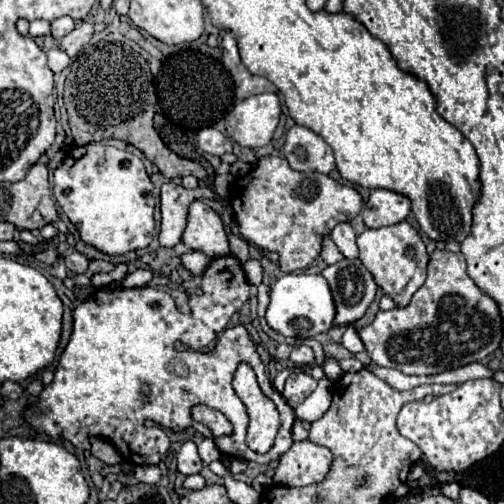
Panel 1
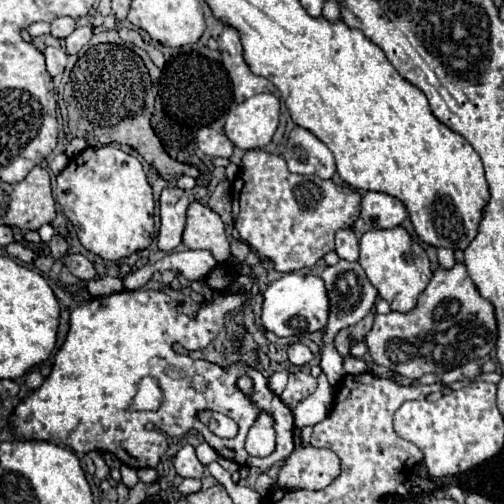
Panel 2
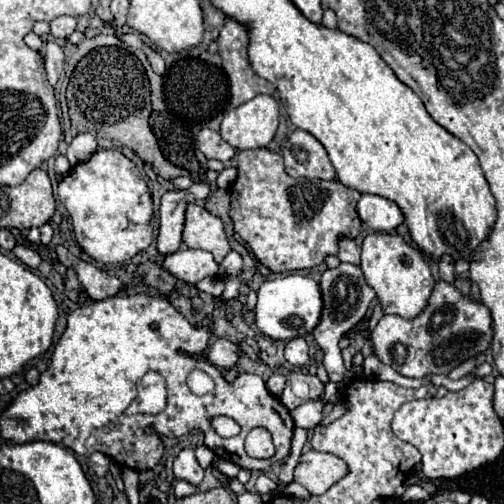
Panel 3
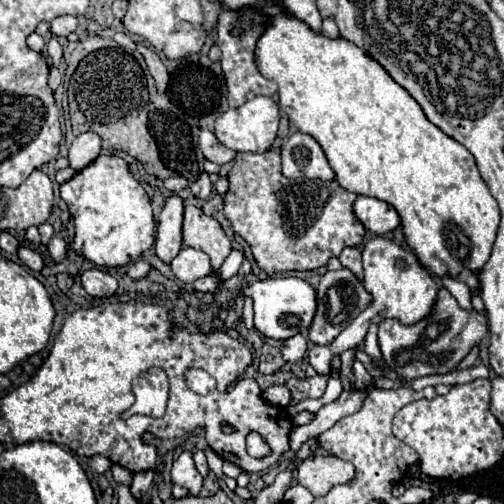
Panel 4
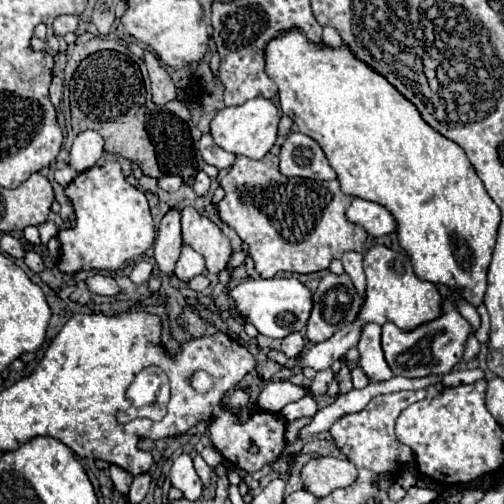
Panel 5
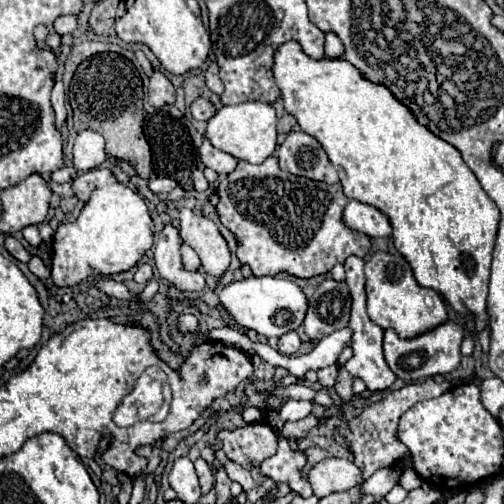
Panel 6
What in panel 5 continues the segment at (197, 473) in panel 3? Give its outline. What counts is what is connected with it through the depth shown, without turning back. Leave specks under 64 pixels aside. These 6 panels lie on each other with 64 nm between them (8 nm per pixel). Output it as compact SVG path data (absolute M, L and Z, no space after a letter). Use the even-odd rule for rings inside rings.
M180 454L172 468L170 468L170 482L174 488L184 492L184 498L188 500L198 500L202 494L202 482L196 476L196 470L192 466L192 458L188 454Z

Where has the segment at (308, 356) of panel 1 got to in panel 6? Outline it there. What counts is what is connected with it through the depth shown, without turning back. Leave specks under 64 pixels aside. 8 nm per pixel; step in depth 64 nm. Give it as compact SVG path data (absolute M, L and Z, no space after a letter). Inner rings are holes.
M288 332L288 334L284 334L284 336L280 336L280 340L278 340L278 350L282 352L282 354L288 354L288 356L292 356L292 354L296 354L296 350L300 348L300 336L296 334L296 332Z

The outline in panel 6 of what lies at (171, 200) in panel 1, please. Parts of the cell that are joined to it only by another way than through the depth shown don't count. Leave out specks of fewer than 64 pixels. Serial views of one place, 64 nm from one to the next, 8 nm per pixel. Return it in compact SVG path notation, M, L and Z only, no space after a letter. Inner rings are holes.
M166 224L154 244L154 260L160 276L178 290L202 290L206 286L200 272L186 272L180 258L180 234L174 224Z

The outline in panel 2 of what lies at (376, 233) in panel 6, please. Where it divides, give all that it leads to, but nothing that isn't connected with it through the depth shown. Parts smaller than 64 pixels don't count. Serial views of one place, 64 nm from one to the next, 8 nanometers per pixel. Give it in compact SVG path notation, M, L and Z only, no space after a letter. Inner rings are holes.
M368 192L362 198L360 216L372 228L394 228L404 222L408 212L398 198L384 192Z

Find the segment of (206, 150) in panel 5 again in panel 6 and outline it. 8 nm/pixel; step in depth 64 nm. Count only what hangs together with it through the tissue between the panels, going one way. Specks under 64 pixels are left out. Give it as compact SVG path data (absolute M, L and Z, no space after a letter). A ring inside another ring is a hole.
M208 140L202 142L202 146L198 148L198 154L201 162L204 162L204 166L216 170L222 176L224 174L230 174L236 168L236 164L238 164L238 160L234 156L230 156L226 152L218 150L218 148L214 148Z

